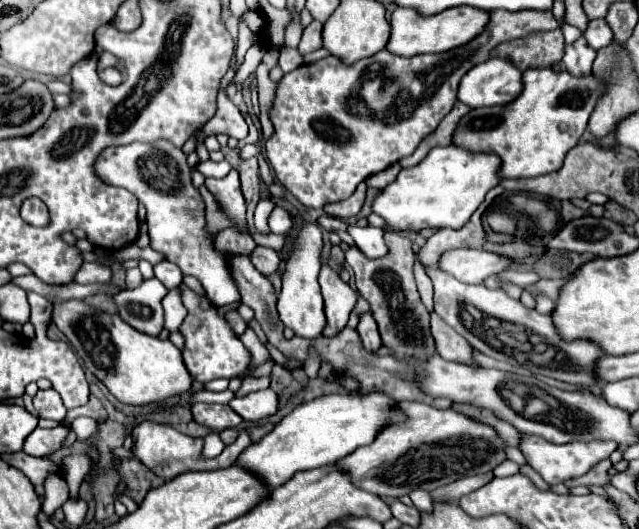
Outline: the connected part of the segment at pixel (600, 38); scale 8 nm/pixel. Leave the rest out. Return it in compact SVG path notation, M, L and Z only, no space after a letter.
M594 19L594 21L588 21L588 29L584 31L584 37L586 37L586 41L588 41L590 47L602 49L602 47L610 45L610 41L612 41L612 29L606 23L606 19Z

